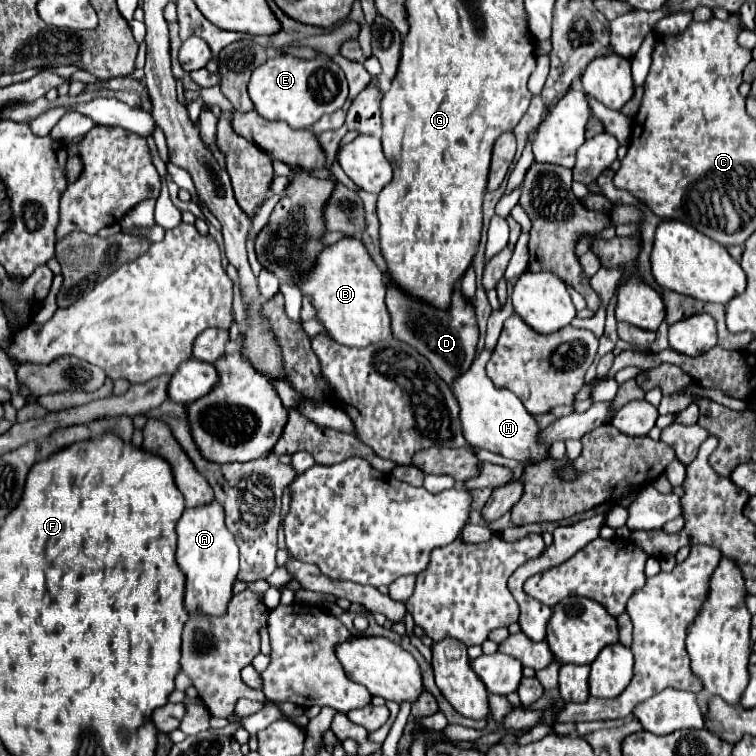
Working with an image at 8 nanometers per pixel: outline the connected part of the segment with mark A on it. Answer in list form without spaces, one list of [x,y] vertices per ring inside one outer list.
[[[211,503],[211,507],[185,511],[177,523],[177,535],[177,565],[185,575],[183,603],[187,613],[209,617],[225,615],[239,571],[239,551],[233,535],[225,527],[223,509],[217,503]]]

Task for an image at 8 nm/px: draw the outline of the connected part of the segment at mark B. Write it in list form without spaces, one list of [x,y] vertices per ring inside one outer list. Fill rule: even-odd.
[[[351,237],[329,245],[319,255],[311,273],[295,279],[293,285],[299,287],[303,295],[311,295],[317,319],[327,327],[337,343],[347,347],[367,347],[391,337],[391,319],[385,307],[385,279],[367,253],[363,241]]]

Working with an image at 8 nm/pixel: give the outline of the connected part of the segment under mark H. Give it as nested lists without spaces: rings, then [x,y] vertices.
[[[484,349],[481,355],[473,361],[471,369],[461,375],[453,383],[453,393],[461,407],[461,423],[463,423],[463,435],[471,445],[483,447],[491,453],[499,453],[507,459],[515,461],[531,461],[541,463],[545,459],[551,459],[549,445],[539,441],[541,429],[535,423],[535,417],[527,413],[523,403],[511,393],[511,391],[499,391],[491,379],[485,375],[485,363],[491,357],[491,351]]]

